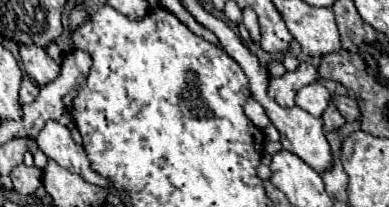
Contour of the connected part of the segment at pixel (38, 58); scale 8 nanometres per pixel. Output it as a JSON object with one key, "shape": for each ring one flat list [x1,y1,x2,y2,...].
{"shape":[[21,43,19,47,21,51,21,59,23,65,27,69,27,73,31,75,31,79,35,79,37,85,47,85,49,81,53,81,59,75,59,65,49,57,49,53,33,43,25,45]]}

